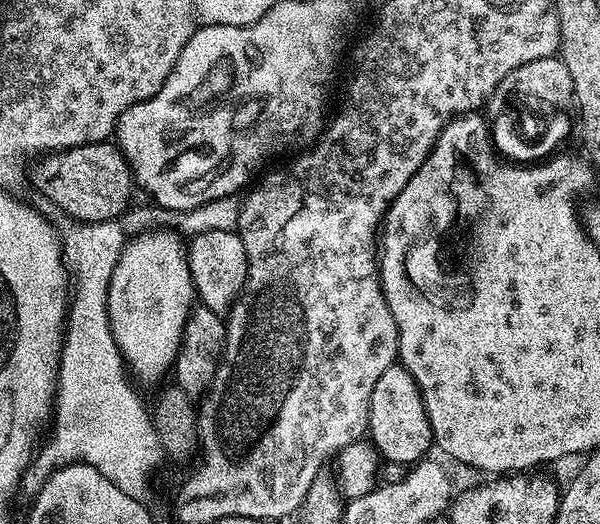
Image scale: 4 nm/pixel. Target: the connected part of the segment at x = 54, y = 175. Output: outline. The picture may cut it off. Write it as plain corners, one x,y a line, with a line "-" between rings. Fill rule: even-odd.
118,143
86,144
53,152
39,169
32,171
30,183
35,183
40,194
61,211
83,224
117,220
127,211
133,189
131,163
123,156

